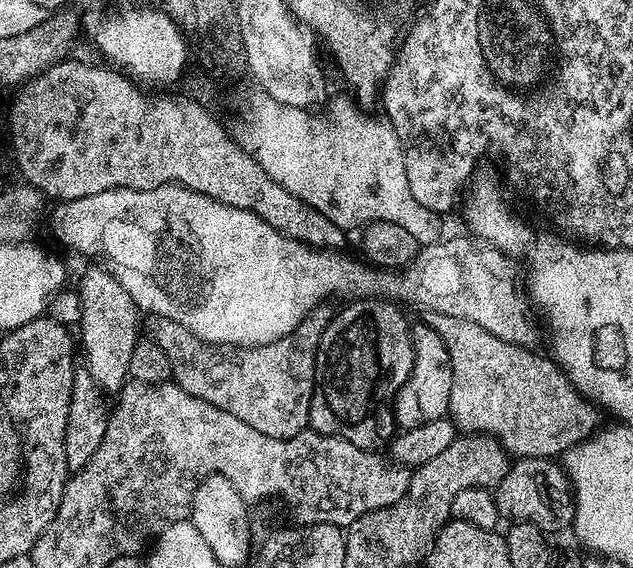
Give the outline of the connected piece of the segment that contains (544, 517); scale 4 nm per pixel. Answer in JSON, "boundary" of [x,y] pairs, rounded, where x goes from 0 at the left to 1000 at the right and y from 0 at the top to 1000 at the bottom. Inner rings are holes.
{"boundary":[[[867,806],[859,810],[818,808],[785,854],[782,871],[793,903],[806,917],[839,921],[863,940],[874,940],[885,923],[904,924],[905,908],[912,903],[904,849],[894,842],[891,822]],[[867,845],[888,845],[886,880],[867,861]]]}

